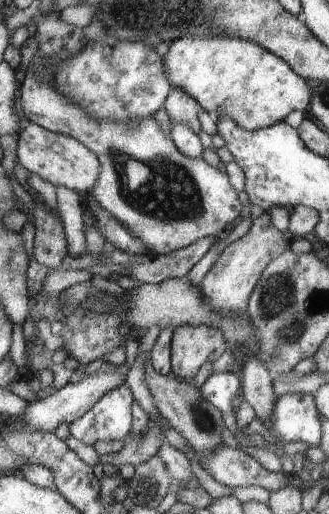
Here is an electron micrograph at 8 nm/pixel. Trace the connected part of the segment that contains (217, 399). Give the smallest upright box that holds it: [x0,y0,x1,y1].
[199,372,241,439]

